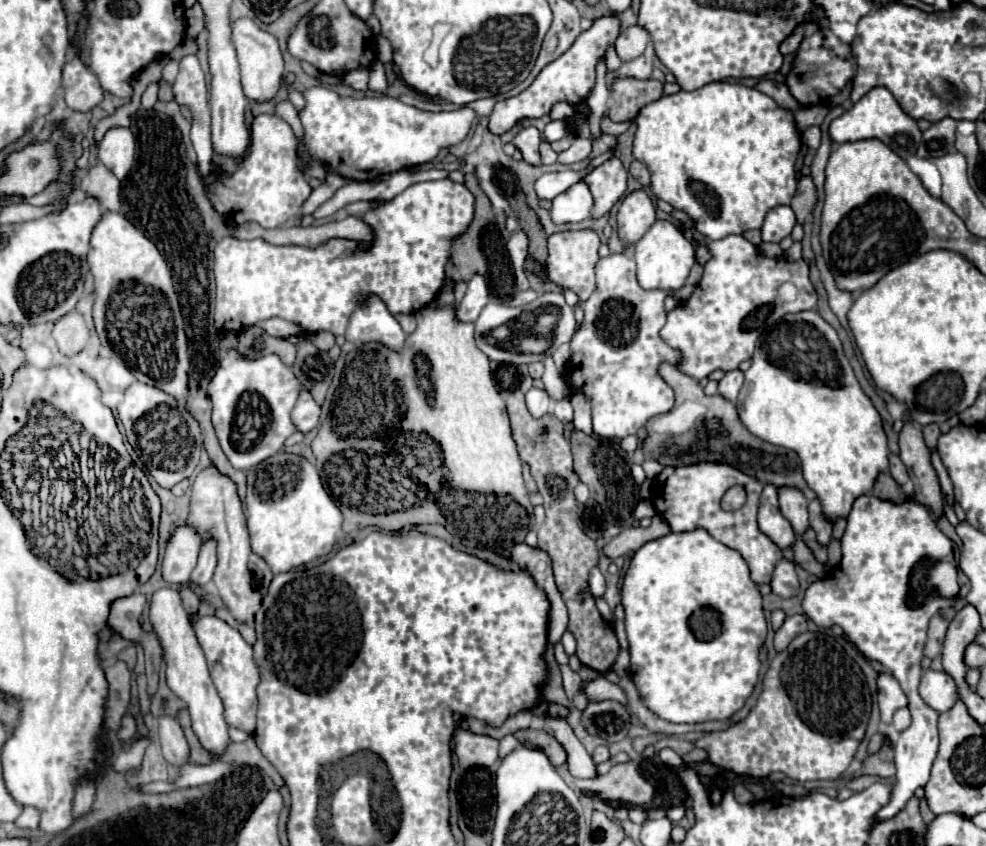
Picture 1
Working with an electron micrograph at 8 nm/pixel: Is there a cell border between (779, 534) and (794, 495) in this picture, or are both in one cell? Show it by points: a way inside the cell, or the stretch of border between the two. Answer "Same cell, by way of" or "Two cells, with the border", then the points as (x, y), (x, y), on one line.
Two cells, with the border (778, 489), (780, 510), (782, 511), (784, 518), (786, 518), (786, 520), (790, 522), (790, 526), (792, 526), (792, 530), (794, 530), (797, 537)

